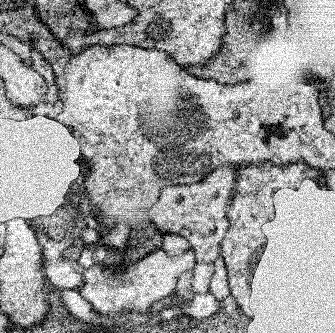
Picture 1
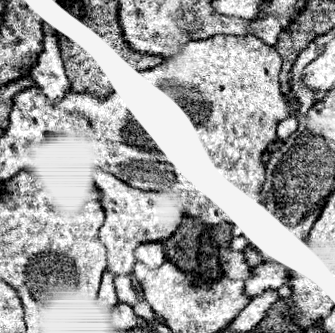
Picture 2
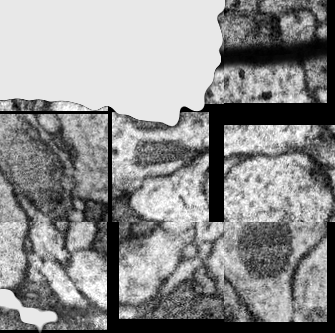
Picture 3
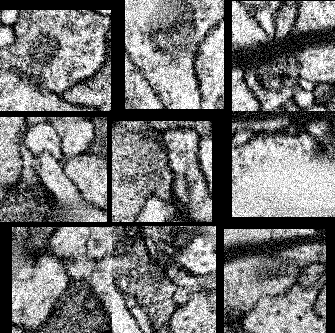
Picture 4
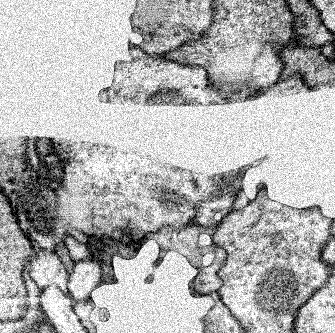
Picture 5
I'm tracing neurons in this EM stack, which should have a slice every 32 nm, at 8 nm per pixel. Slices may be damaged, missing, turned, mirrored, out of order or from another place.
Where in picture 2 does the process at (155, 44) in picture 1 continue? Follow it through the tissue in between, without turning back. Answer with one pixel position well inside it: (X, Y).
(164, 3)

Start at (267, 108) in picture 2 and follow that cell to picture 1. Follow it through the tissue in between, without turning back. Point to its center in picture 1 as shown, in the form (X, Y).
(141, 122)

